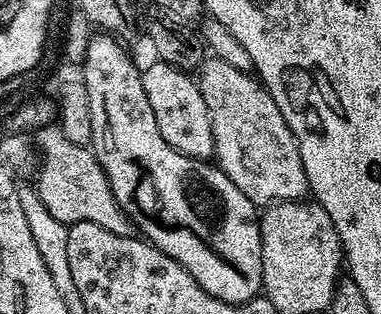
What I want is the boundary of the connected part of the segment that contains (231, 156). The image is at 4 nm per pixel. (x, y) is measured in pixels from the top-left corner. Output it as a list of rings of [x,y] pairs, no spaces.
[[[209,56],[198,69],[198,84],[214,131],[215,164],[258,207],[277,201],[298,201],[309,192],[298,143],[278,111],[278,103],[251,72],[238,70],[216,56]]]

